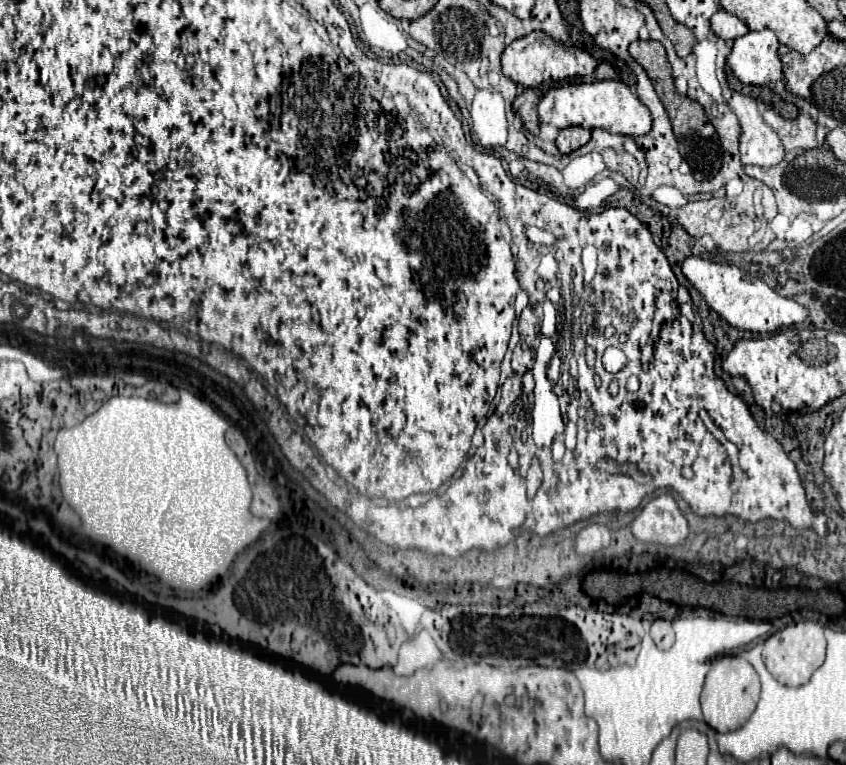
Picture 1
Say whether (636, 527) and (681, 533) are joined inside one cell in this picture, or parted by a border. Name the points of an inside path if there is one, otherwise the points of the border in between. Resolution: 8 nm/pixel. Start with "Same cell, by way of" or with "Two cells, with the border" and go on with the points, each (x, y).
Same cell, by way of (663, 536)

